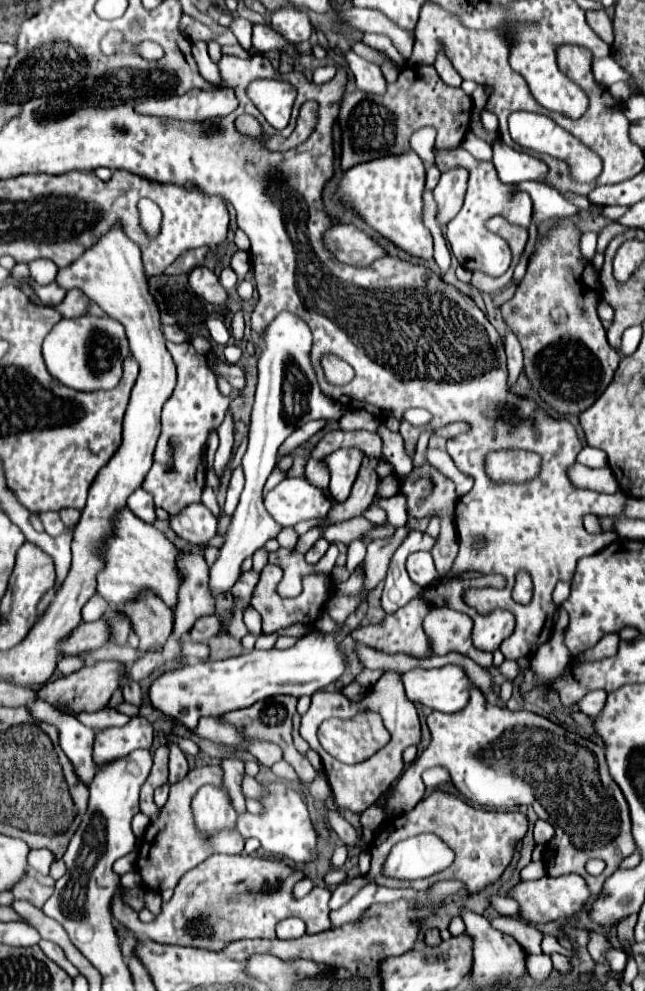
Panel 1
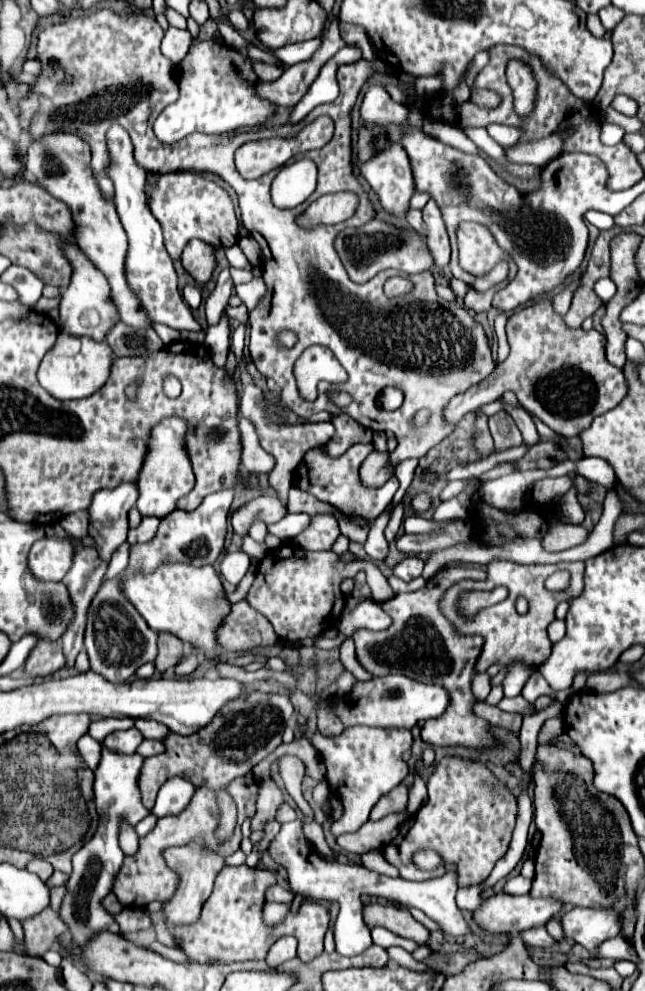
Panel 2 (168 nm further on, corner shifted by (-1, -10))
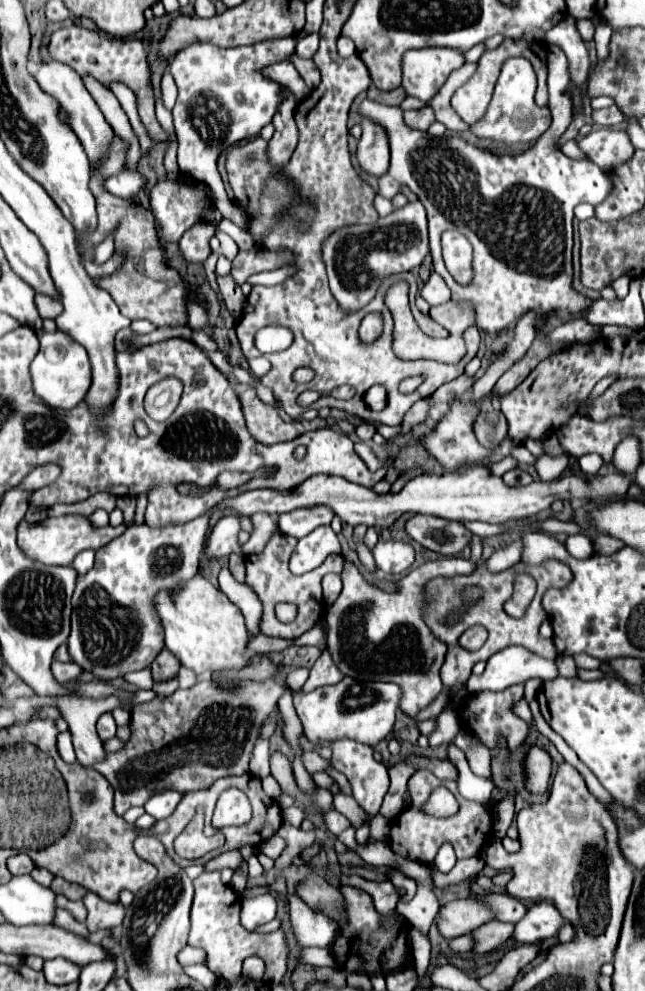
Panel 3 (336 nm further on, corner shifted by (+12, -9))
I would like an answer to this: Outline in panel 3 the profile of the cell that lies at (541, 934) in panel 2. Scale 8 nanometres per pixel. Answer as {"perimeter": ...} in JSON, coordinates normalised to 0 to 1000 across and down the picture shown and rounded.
{"perimeter":[[[771,928],[752,930],[752,932],[746,932],[743,936],[736,936],[730,940],[730,947],[736,951],[736,955],[730,957],[730,961],[733,963],[755,963],[764,957],[777,955],[783,949],[789,949],[792,940],[795,940],[795,932],[771,930]]]}

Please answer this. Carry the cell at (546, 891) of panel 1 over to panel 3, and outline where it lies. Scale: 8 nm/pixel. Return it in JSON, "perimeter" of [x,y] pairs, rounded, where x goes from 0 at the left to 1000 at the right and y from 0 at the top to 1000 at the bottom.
{"perimeter":[[[730,906],[721,908],[705,908],[690,914],[684,914],[674,932],[684,945],[690,947],[709,947],[715,942],[727,942],[740,934],[764,928],[761,918]]]}

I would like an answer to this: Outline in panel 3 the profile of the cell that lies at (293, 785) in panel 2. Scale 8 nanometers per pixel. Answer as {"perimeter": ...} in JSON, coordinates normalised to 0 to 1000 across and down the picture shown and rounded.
{"perimeter":[[[476,757],[476,759],[470,761],[470,771],[473,771],[473,775],[476,775],[479,781],[488,781],[488,779],[504,777],[504,775],[513,773],[513,769],[504,767],[504,765],[498,765],[488,757]]]}

